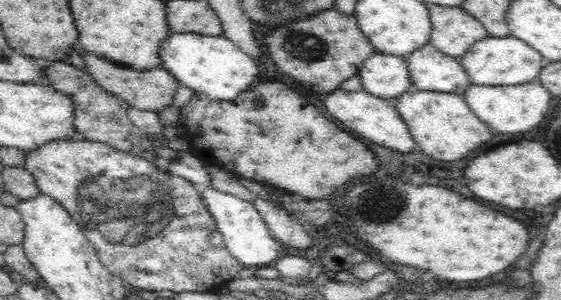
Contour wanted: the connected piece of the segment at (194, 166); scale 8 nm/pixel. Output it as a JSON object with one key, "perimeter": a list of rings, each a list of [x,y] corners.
{"perimeter":[[[178,151],[175,159],[172,158],[168,165],[169,174],[186,179],[195,187],[198,193],[202,193],[211,185],[210,174],[206,170],[205,163],[193,151]]]}

